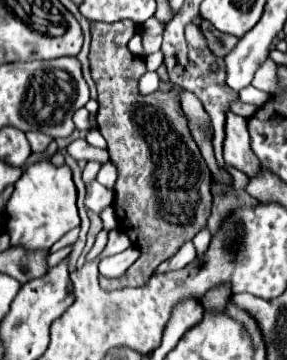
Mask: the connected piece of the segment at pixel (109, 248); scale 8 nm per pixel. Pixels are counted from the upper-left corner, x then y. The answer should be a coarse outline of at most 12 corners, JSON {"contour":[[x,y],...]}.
{"contour":[[122,231],[108,233],[102,253],[118,253],[132,245]]}

